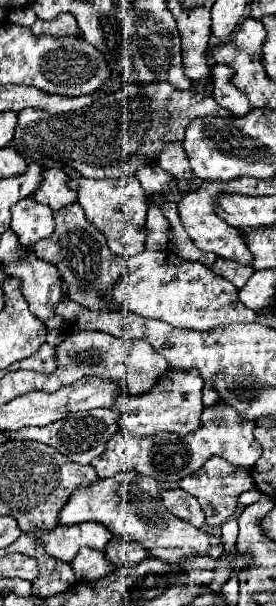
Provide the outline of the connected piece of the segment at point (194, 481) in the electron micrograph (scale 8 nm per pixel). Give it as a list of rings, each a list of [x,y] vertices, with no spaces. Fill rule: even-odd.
[[[214,456],[206,462],[206,466],[202,466],[202,470],[194,472],[192,476],[184,478],[180,482],[180,488],[186,490],[188,494],[192,494],[194,498],[198,498],[204,514],[206,514],[206,522],[212,524],[212,526],[220,526],[222,522],[226,522],[236,506],[238,506],[238,496],[246,490],[254,490],[254,480],[252,480],[252,472],[246,470],[246,468],[238,468],[238,466],[232,466],[230,462]]]

